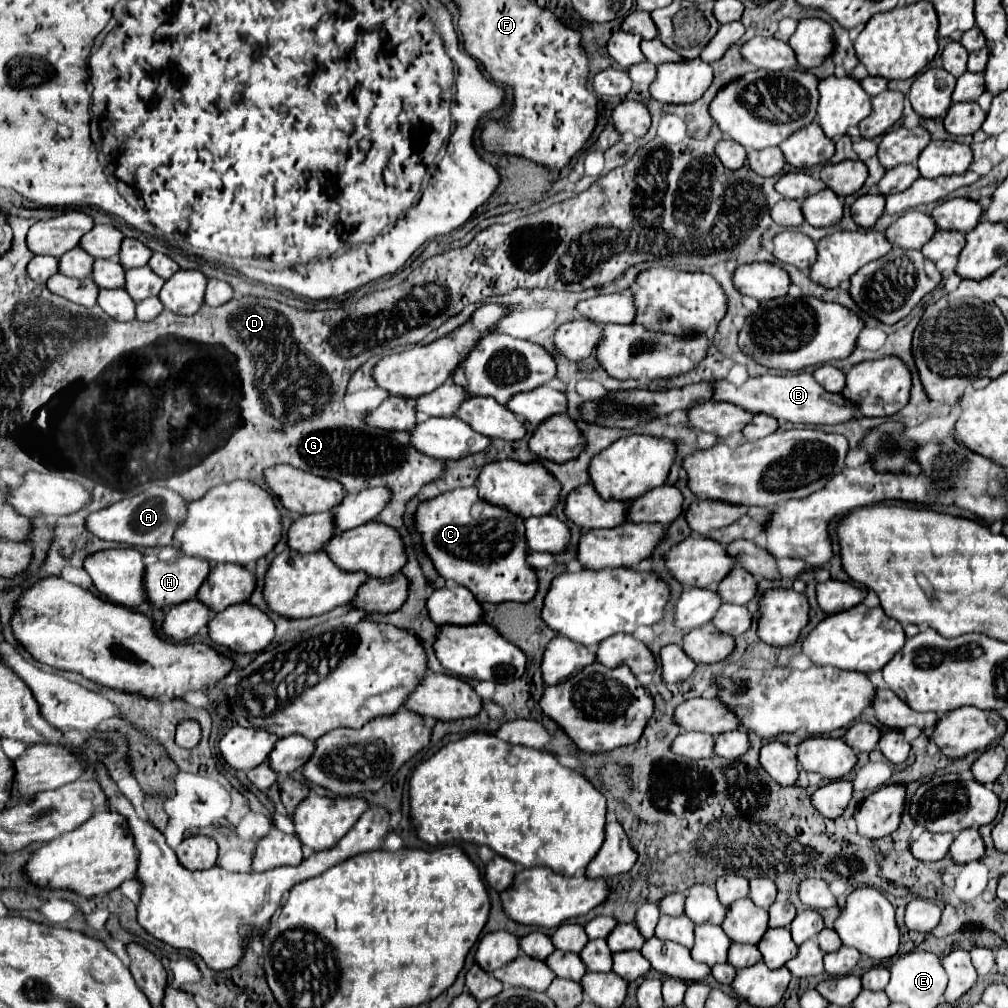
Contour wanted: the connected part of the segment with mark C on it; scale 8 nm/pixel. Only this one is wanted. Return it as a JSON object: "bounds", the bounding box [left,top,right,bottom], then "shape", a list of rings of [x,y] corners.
{"bounds":[416,487,538,603],"shape":[[[478,487],[454,489],[422,503],[416,513],[416,529],[438,573],[446,581],[450,579],[470,589],[480,603],[526,603],[536,595],[538,577],[526,561],[524,519],[480,499]]]}

